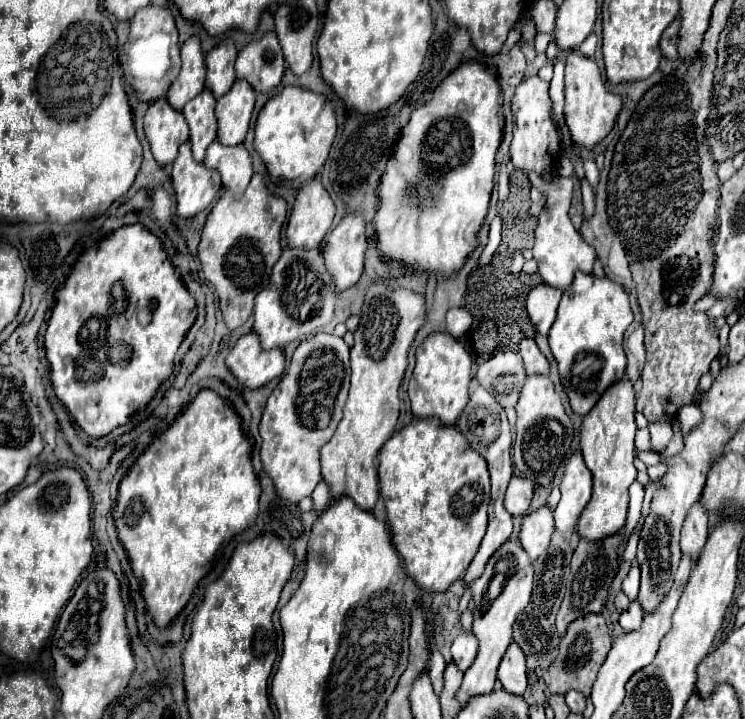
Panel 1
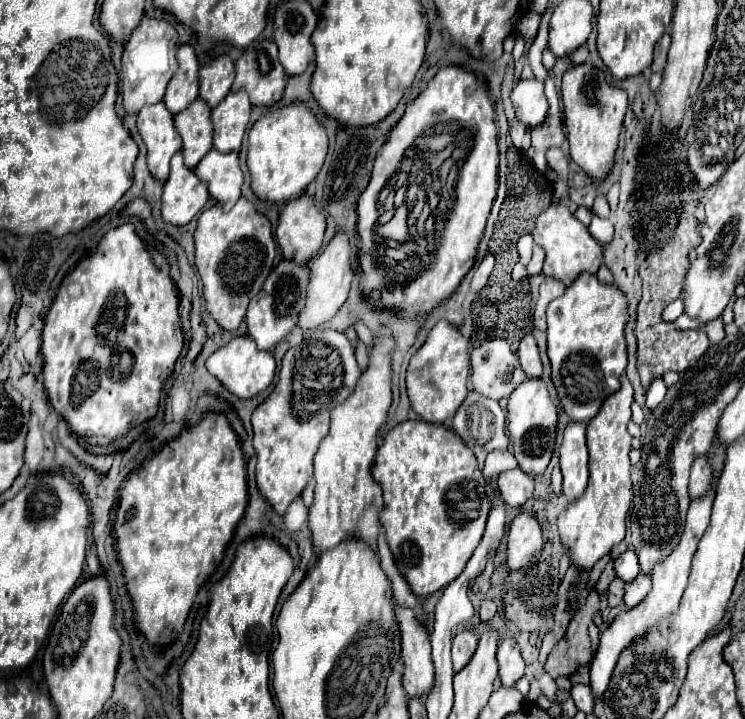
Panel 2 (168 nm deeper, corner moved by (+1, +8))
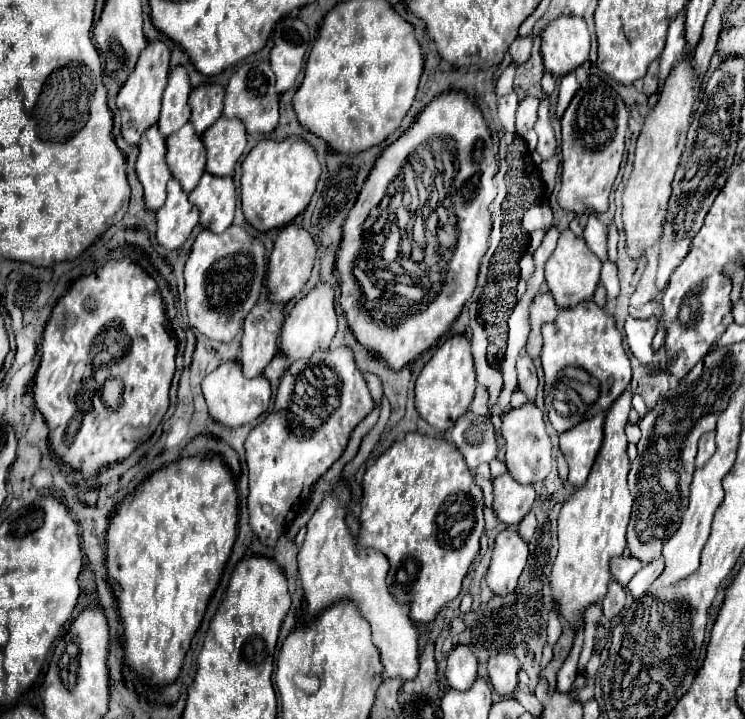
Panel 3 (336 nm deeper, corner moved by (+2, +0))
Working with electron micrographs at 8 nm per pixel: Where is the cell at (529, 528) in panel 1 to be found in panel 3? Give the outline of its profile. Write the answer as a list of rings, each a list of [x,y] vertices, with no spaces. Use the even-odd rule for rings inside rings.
[[[511,528],[499,532],[493,546],[493,556],[489,570],[485,574],[487,586],[493,594],[505,596],[515,590],[517,580],[523,572],[523,566],[527,562],[529,550],[527,542]]]

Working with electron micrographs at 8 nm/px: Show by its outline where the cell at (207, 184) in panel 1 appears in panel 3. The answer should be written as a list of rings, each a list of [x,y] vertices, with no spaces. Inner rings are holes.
[[[171,178],[167,202],[157,212],[157,242],[167,250],[179,250],[199,222],[199,210],[189,202],[181,184]]]

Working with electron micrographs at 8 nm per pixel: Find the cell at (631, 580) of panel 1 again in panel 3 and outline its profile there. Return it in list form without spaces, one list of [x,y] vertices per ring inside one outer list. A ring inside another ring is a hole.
[[[625,554],[625,556],[619,556],[619,558],[611,558],[609,566],[611,566],[613,580],[617,580],[621,586],[627,586],[629,580],[641,570],[643,564],[637,558]]]

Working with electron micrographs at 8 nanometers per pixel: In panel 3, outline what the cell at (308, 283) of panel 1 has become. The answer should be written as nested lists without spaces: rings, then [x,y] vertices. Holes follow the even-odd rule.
[[[267,300],[255,304],[255,308],[247,314],[245,324],[243,324],[243,338],[241,338],[241,350],[237,356],[237,362],[243,368],[243,374],[247,378],[255,378],[263,372],[263,368],[271,362],[271,358],[277,354],[279,348],[279,334],[283,326],[283,306],[279,304],[269,304]]]

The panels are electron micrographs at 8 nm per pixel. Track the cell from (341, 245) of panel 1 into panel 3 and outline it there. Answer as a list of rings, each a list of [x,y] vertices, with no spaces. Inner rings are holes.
[[[317,284],[303,300],[299,300],[289,316],[285,318],[281,332],[281,354],[291,360],[309,358],[317,350],[327,350],[337,330],[337,314],[335,314],[335,290],[327,284]]]

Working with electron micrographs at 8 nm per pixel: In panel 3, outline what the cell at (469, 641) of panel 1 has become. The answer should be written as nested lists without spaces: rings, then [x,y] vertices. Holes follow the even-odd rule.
[[[459,644],[449,654],[445,674],[453,690],[469,690],[477,680],[477,658],[467,646]]]

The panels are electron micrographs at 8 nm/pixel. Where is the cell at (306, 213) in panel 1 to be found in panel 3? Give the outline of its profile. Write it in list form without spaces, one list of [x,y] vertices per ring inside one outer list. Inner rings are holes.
[[[287,224],[285,228],[279,230],[279,236],[275,240],[273,252],[269,256],[269,266],[267,266],[267,298],[269,298],[269,302],[285,306],[287,302],[291,302],[293,298],[297,298],[301,294],[303,286],[307,284],[307,280],[311,276],[315,254],[317,254],[317,246],[303,226]]]

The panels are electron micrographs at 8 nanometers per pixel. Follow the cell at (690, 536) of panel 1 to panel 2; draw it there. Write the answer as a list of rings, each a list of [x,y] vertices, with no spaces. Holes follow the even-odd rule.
[[[698,458],[694,464],[692,464],[692,474],[690,474],[690,486],[688,486],[688,494],[690,494],[690,500],[696,500],[696,498],[702,498],[708,488],[712,486],[712,468],[708,464],[706,458]]]

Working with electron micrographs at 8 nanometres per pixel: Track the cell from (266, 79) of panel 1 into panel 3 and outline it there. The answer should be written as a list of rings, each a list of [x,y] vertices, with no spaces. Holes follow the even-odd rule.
[[[247,60],[225,86],[225,118],[239,118],[247,134],[271,134],[279,122],[279,94],[273,88],[275,76],[267,60]]]

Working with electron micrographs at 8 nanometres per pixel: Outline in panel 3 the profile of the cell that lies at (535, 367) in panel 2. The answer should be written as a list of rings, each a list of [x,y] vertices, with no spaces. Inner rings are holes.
[[[523,354],[519,360],[517,360],[517,388],[521,392],[525,392],[525,396],[533,402],[535,400],[535,392],[537,392],[537,372],[535,372],[535,366],[533,362],[529,362],[529,358]]]

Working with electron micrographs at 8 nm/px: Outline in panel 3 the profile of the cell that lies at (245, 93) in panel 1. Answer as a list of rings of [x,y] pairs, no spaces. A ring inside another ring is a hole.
[[[223,116],[201,136],[207,148],[207,172],[213,176],[233,176],[235,164],[241,158],[247,136],[241,120],[225,120]]]

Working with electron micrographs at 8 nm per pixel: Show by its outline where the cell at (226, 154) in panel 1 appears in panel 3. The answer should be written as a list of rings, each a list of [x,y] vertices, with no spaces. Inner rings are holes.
[[[205,172],[189,200],[199,208],[199,224],[203,228],[219,234],[231,226],[237,204],[233,178],[217,178]]]

